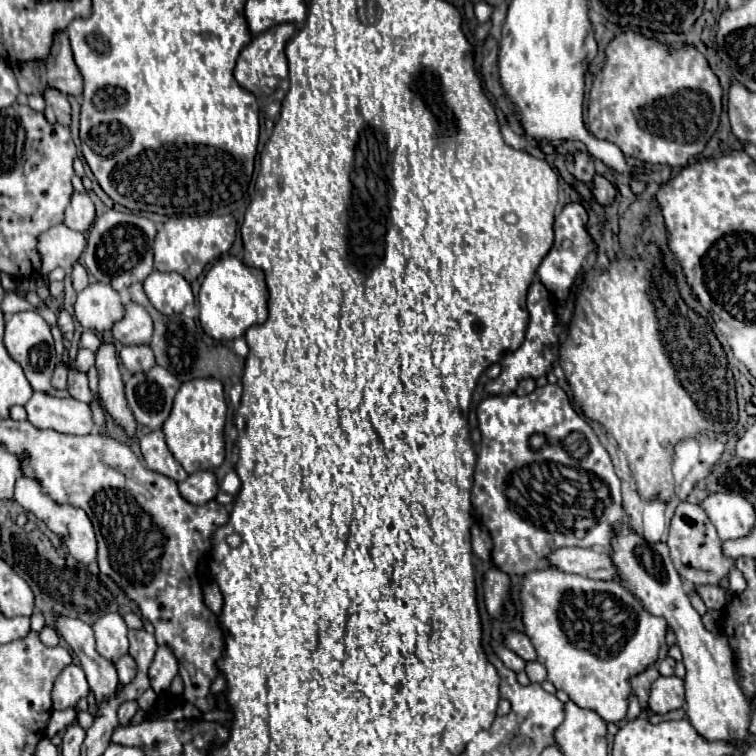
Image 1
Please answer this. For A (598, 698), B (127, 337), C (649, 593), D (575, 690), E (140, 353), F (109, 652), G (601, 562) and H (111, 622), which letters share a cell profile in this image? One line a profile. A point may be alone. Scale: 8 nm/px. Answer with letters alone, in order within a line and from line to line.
A D
B
C
E
F H
G

